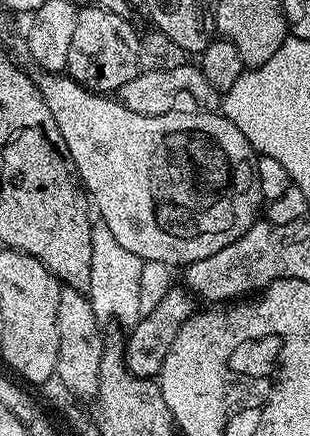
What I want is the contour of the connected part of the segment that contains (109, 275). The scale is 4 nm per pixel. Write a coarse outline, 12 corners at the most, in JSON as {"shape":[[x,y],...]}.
{"shape":[[110,227],[90,231],[86,292],[101,323],[141,318],[145,261]]}

